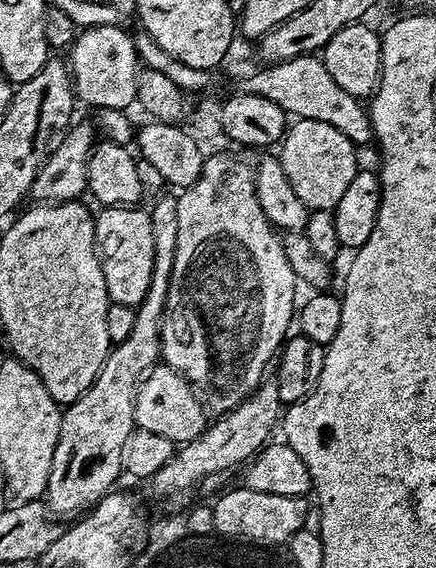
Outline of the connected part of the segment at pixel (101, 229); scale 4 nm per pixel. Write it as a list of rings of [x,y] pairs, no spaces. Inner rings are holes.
[[[105,206],[94,215],[95,248],[99,252],[101,276],[105,276],[107,297],[111,302],[126,306],[139,306],[145,300],[145,292],[149,292],[149,280],[153,276],[153,224],[150,213],[146,209],[139,210],[133,206]]]

